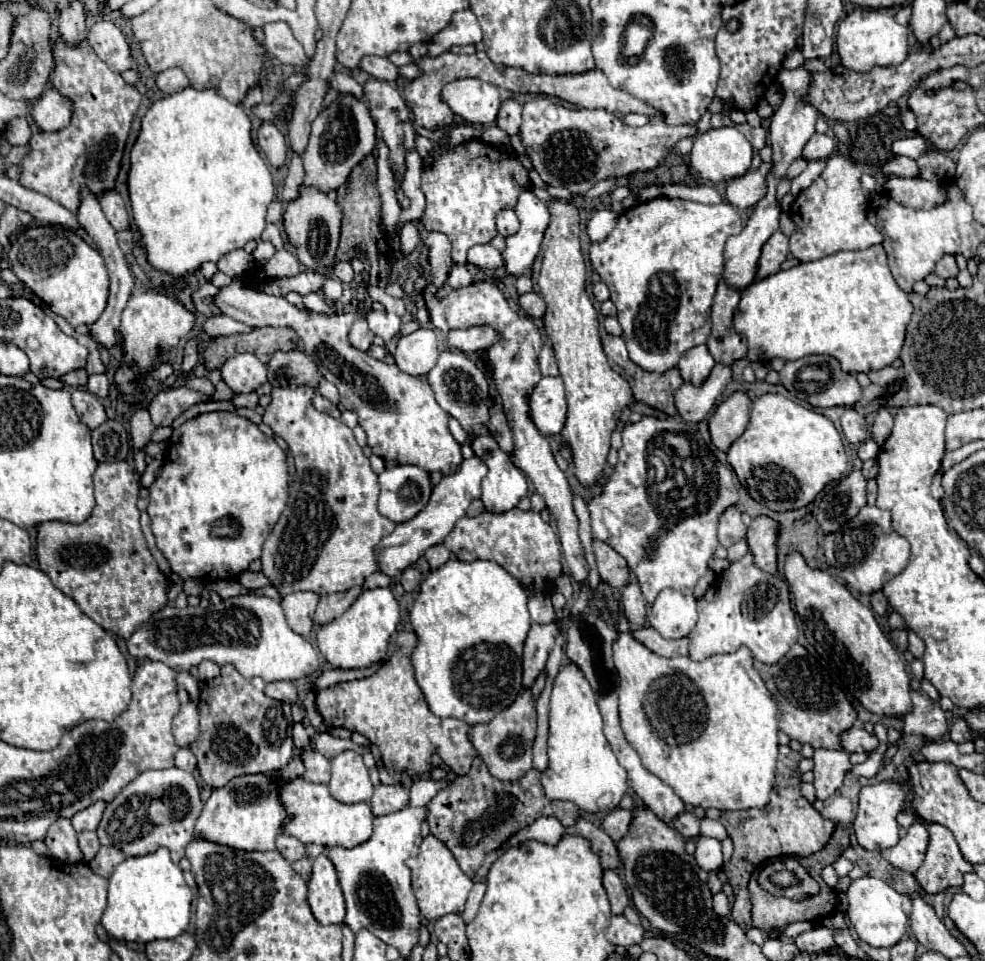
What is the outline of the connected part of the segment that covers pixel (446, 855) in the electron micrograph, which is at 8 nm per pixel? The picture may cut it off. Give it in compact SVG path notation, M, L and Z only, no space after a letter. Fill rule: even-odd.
M434 835L424 837L420 843L420 853L416 857L410 857L406 861L406 865L412 871L412 889L418 899L420 913L428 921L436 921L448 913L462 913L464 911L464 903L466 903L466 897L468 897L474 881L462 873L454 855L440 839L436 839Z

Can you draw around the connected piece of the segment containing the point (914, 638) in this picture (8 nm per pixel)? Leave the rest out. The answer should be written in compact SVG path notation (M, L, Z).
M908 631L908 639L910 639L910 653L916 657L916 659L920 659L922 655L924 655L924 641L914 633L914 631Z

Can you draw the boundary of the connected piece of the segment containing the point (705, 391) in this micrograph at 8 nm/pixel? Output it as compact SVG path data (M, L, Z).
M716 363L708 375L708 379L702 385L694 385L694 383L684 383L678 393L674 395L678 413L684 421L702 421L710 409L714 407L716 397L724 391L724 387L730 383L732 379L732 369L730 365L724 363Z

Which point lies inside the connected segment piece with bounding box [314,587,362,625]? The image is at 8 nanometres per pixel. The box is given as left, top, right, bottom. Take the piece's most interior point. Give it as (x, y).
(331, 606)

